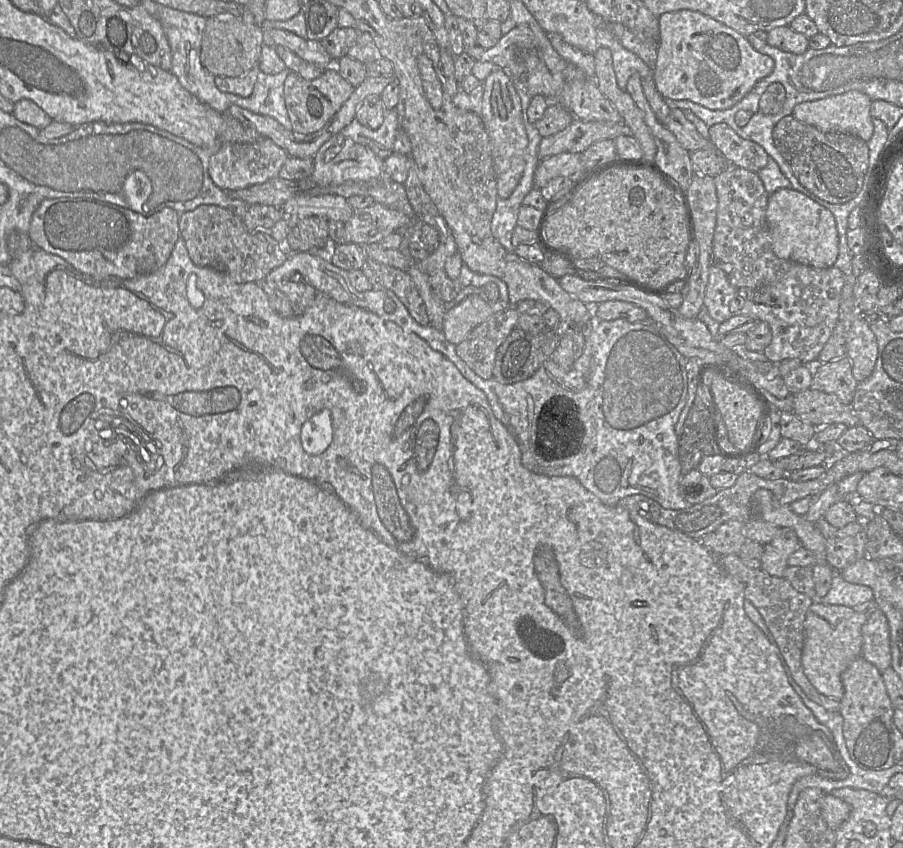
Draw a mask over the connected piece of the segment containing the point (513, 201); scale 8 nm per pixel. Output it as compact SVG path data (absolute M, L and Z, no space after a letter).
M521 177L517 187L509 198L497 197L496 209L491 219L491 233L498 242L509 252L514 252L511 238L514 228L517 226L519 208L523 198L532 190L527 189L526 177Z

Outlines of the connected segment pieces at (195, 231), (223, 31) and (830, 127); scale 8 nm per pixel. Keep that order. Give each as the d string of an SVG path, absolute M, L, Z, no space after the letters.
M201 205L181 213L179 228L195 265L222 272L237 283L262 283L271 271L287 260L290 253L285 244L272 237L270 231L248 230L242 219L216 205Z
M232 14L209 17L202 34L201 60L206 69L217 76L236 77L258 64L263 46L263 29L257 23L246 23Z
M851 90L820 100L799 103L794 107L792 116L801 123L812 125L824 133L851 134L867 143L874 133L870 113L871 104L872 99L869 96L857 90Z

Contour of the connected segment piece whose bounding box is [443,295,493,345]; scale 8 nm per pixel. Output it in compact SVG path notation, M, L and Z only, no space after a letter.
M471 295L445 312L443 333L452 344L458 345L478 325L492 316L492 310L480 297Z

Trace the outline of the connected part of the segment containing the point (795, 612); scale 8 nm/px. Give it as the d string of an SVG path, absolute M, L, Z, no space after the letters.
M736 554L724 555L721 559L725 569L743 583L745 599L750 601L761 614L789 667L793 679L801 687L805 695L826 710L839 712L840 701L828 698L818 692L805 676L802 668L804 621L806 612L813 603L813 599L794 589L784 577L771 576L762 568L752 569L745 566Z

